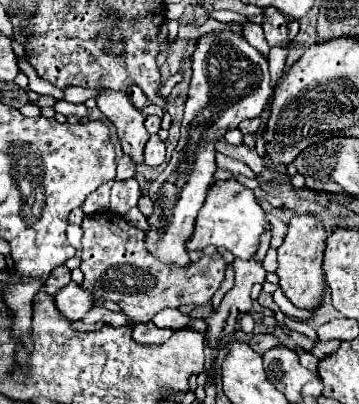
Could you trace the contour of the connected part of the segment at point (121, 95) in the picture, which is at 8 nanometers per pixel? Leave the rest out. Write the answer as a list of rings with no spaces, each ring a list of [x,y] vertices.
[[[102,89],[96,97],[96,103],[100,111],[116,125],[124,153],[128,153],[136,163],[142,163],[142,151],[150,137],[144,127],[146,117],[134,107],[132,99],[124,91]]]

